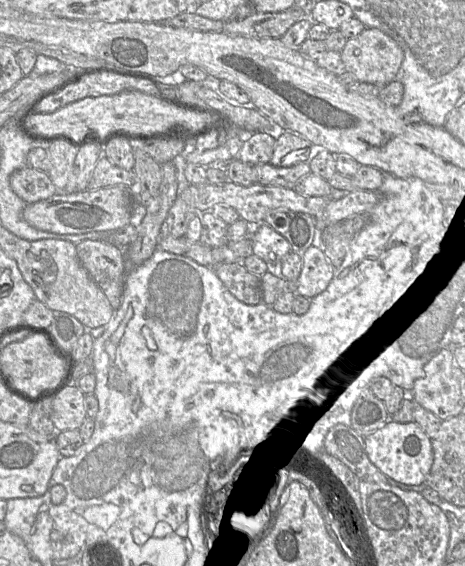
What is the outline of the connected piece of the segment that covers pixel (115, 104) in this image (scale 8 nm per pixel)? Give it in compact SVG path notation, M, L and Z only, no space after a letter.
M125 90L114 95L85 97L52 113L29 113L21 120L21 125L38 135L49 136L54 133L65 133L79 140L91 132L105 135L111 131L125 130L134 134L150 134L179 127L198 130L211 121L212 117L209 114L183 109L169 103L166 99L140 91Z

